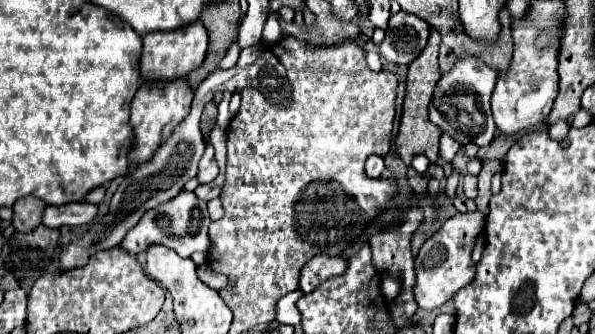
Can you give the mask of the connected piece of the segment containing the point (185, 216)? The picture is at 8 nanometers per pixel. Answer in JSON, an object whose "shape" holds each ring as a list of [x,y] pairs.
{"shape":[[[180,191],[174,199],[158,205],[156,209],[148,209],[142,219],[126,233],[122,243],[118,245],[120,249],[128,251],[130,255],[136,255],[144,251],[150,243],[162,243],[170,249],[174,249],[180,257],[190,257],[196,251],[204,251],[208,247],[208,225],[210,225],[210,215],[206,211],[206,203],[198,199],[192,191]]]}

